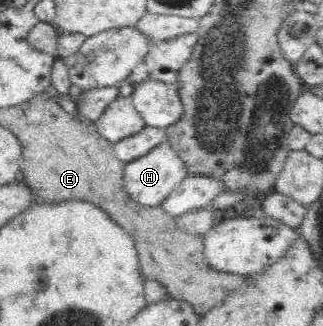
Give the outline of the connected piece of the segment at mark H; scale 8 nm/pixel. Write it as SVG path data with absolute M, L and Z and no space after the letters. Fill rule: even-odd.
M166 139L159 146L155 146L149 154L144 154L124 165L124 189L134 202L142 206L155 207L162 205L165 198L187 175L185 163Z

